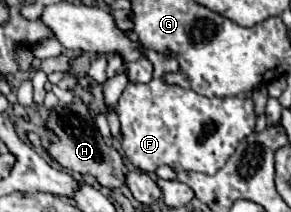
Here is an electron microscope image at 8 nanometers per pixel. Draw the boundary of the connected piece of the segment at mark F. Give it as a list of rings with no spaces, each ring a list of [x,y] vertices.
[[[152,79],[150,83],[128,83],[122,91],[118,105],[114,107],[120,127],[122,127],[122,149],[130,163],[144,173],[156,171],[160,165],[170,165],[174,171],[202,171],[214,175],[228,157],[234,153],[236,145],[254,131],[256,113],[250,97],[204,97],[192,89],[180,85],[168,85],[162,79]]]

